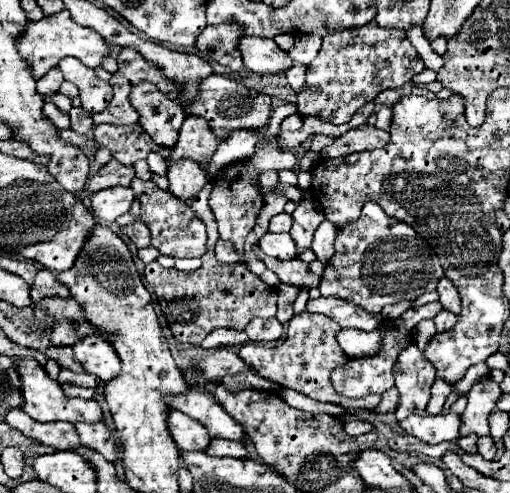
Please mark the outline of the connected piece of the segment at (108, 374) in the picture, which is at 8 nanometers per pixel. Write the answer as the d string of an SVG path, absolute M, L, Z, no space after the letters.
M87 336L73 344L75 358L87 368L87 372L95 374L99 380L109 382L117 372L121 372L121 360L111 344L101 336Z

